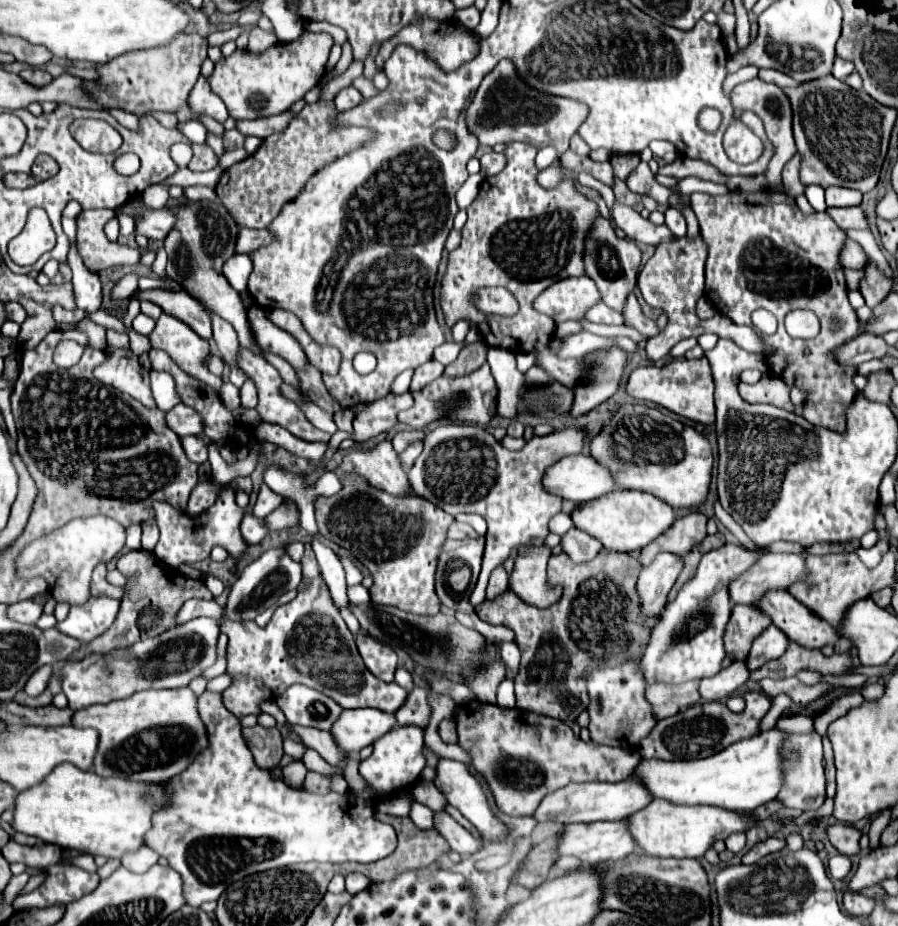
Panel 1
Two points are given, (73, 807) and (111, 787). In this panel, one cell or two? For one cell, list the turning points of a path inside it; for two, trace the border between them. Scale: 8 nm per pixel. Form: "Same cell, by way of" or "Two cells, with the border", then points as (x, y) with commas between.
Same cell, by way of (91, 802)

